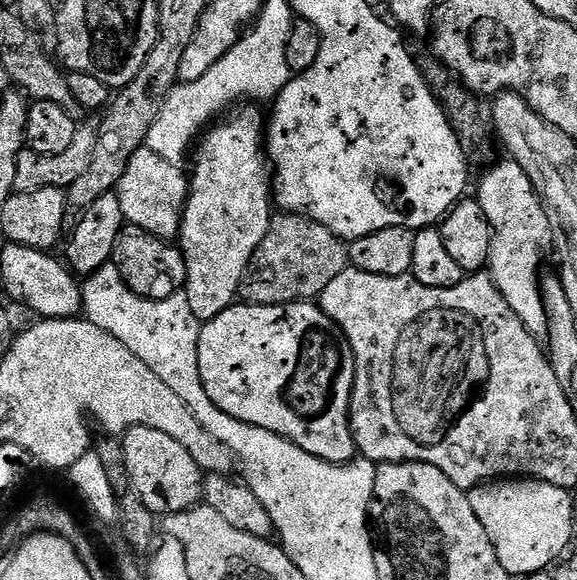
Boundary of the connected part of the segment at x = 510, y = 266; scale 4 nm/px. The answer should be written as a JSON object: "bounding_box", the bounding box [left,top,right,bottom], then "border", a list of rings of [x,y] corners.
{"bounding_box":[477,160,553,336],"border":[[[514,160],[506,161],[496,161],[490,167],[492,170],[480,180],[477,193],[481,209],[485,211],[485,216],[489,216],[489,224],[493,228],[489,273],[501,296],[505,296],[509,308],[517,312],[529,332],[543,336],[547,332],[547,317],[539,265],[543,262],[543,249],[553,242],[551,217],[547,215],[543,199],[535,184],[529,180],[525,168],[521,168],[521,164]]]}

